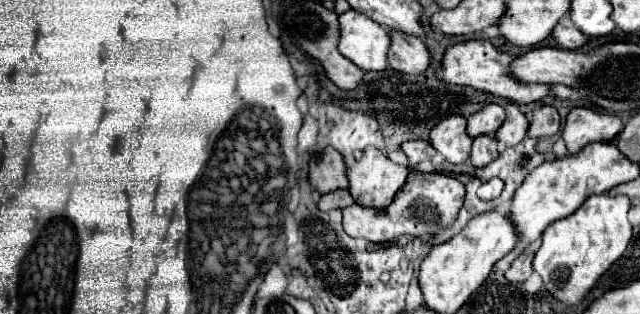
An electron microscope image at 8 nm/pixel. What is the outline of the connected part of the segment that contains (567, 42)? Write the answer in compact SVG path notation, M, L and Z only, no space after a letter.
M568 16L560 18L560 22L558 22L558 26L556 26L556 30L554 30L552 36L554 36L554 40L558 42L560 48L568 48L568 50L582 48L584 44L590 42L590 38L588 38L584 32L580 32L580 30L572 24L572 20L570 20Z

